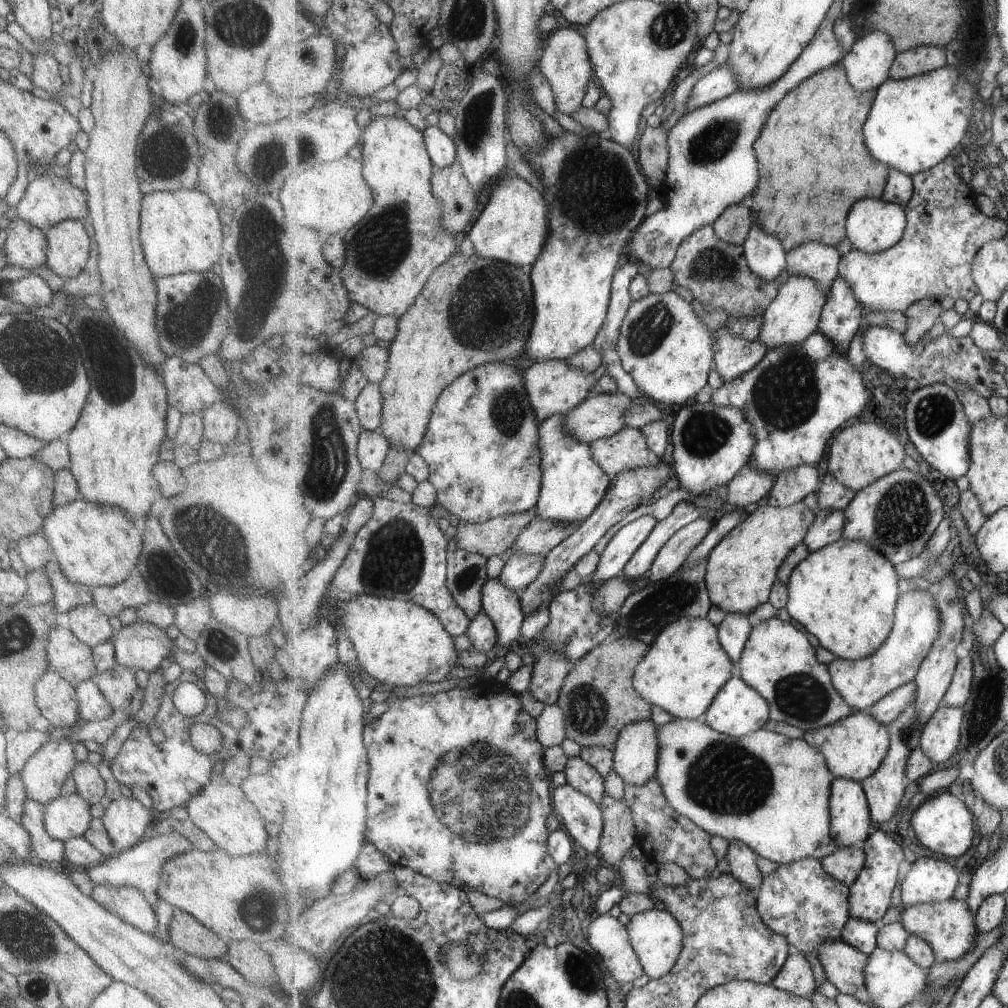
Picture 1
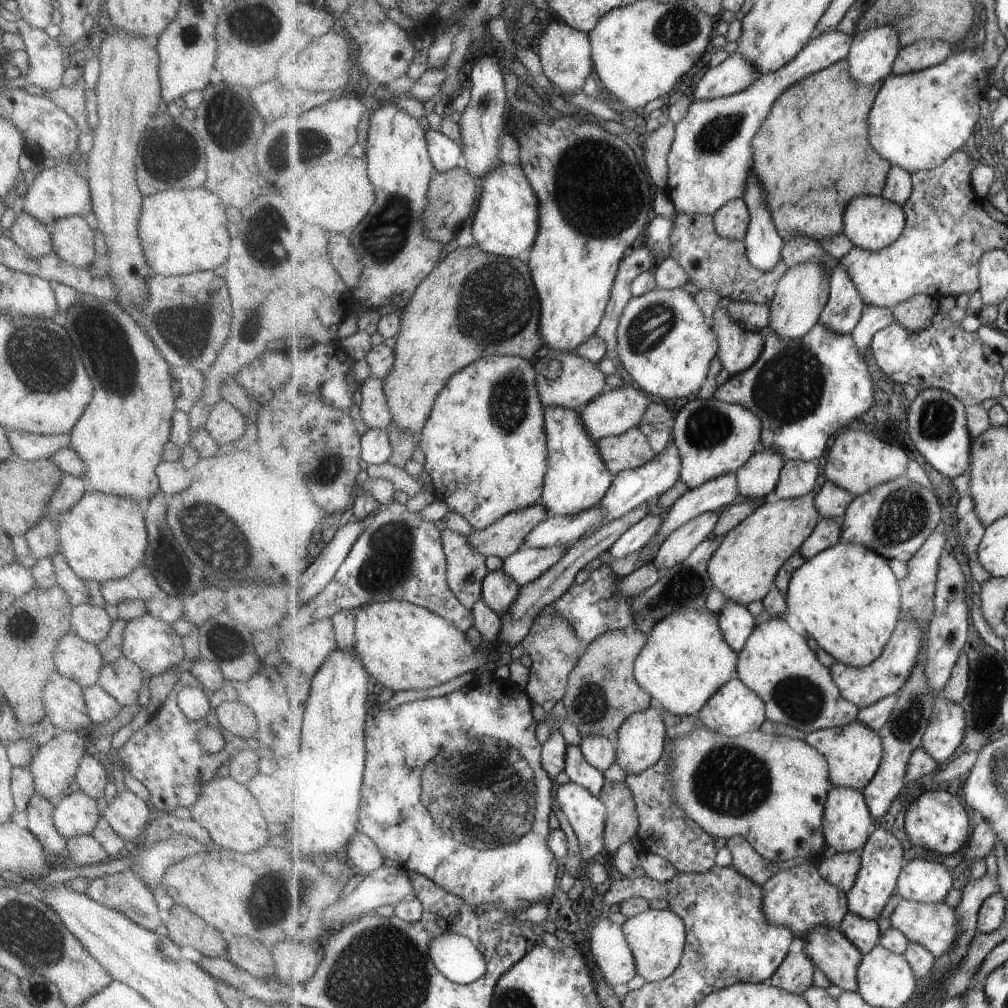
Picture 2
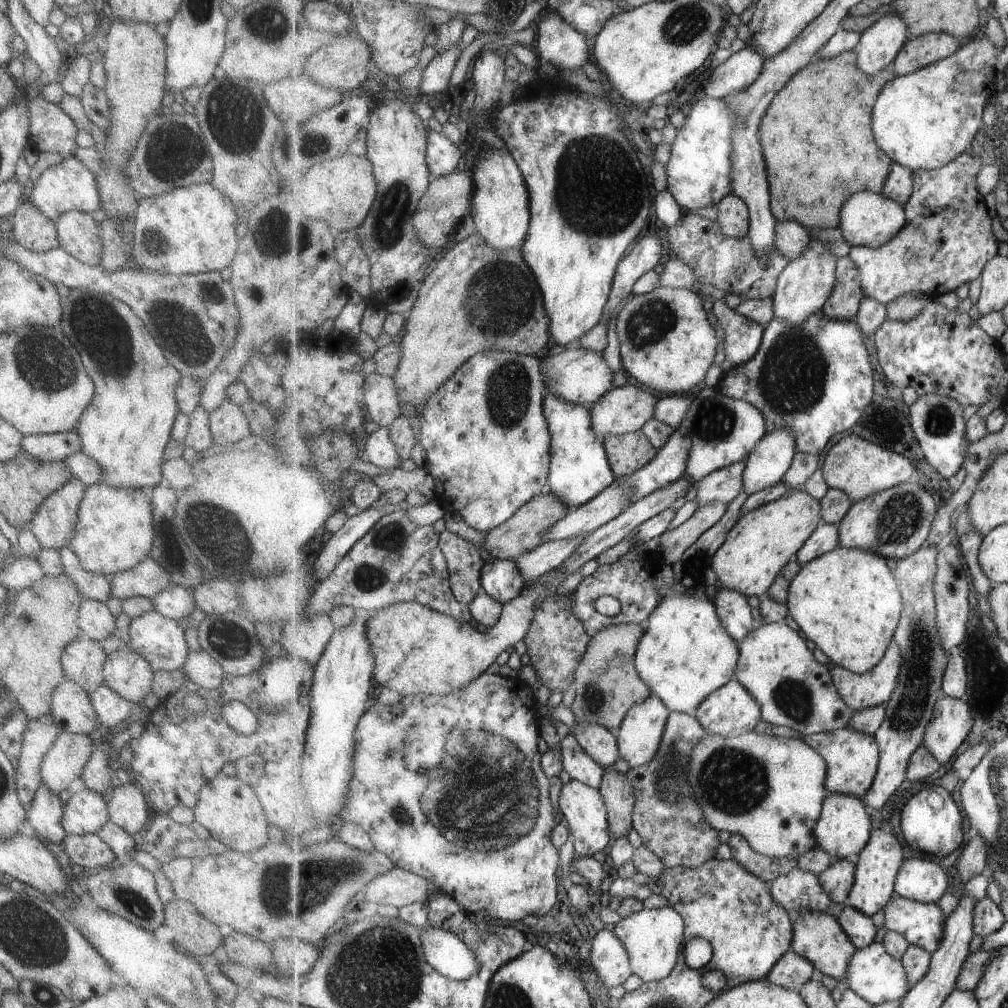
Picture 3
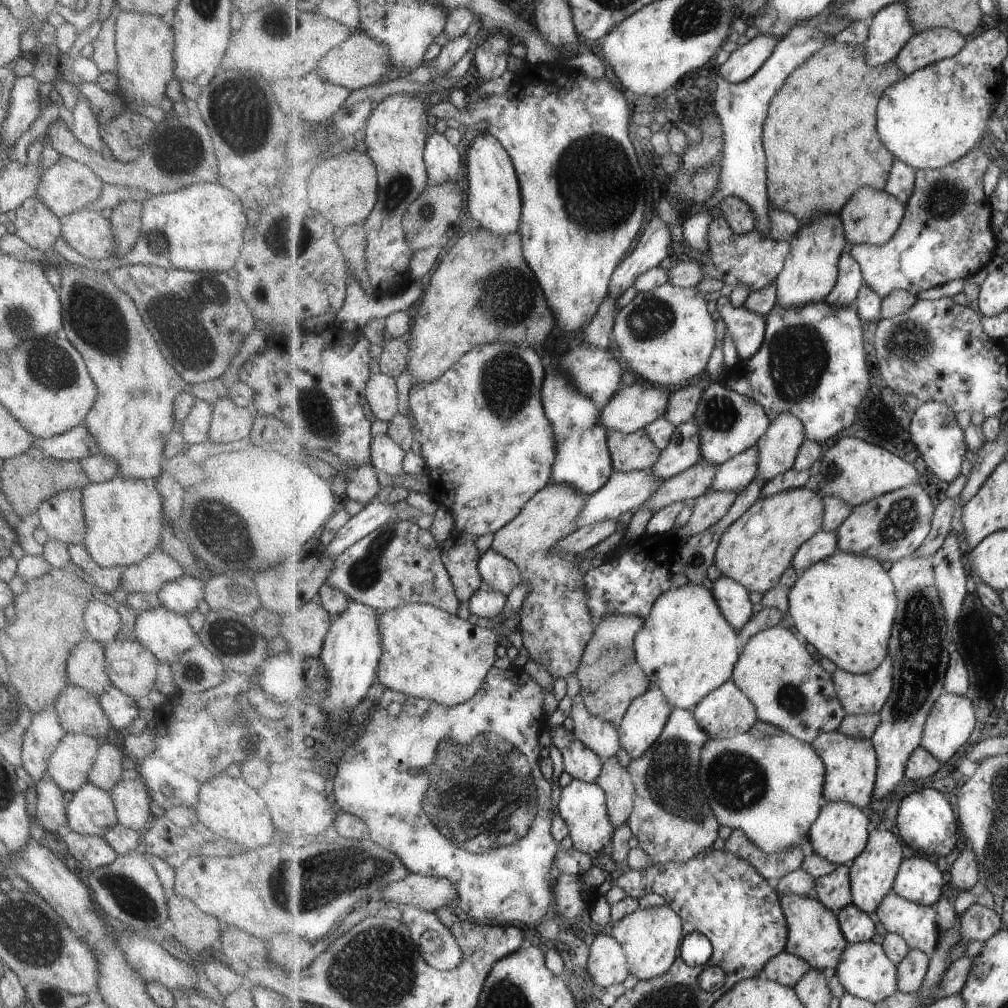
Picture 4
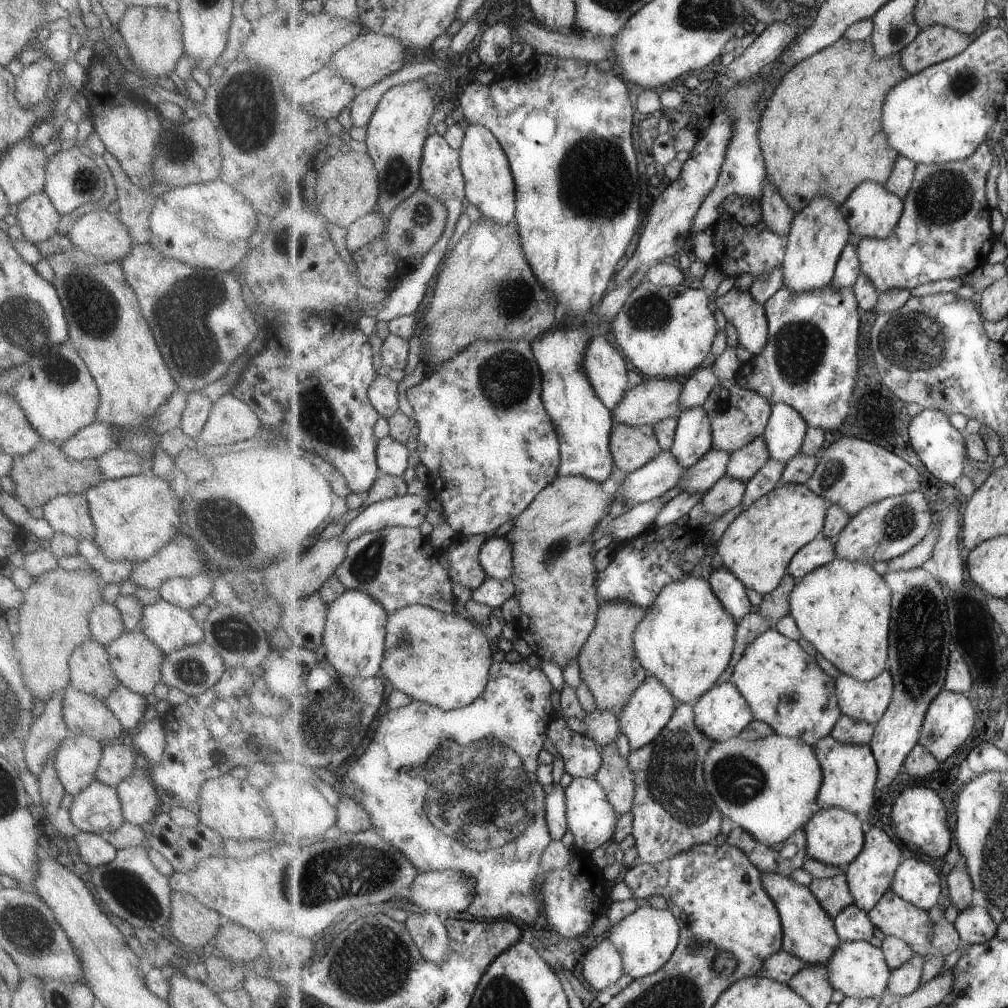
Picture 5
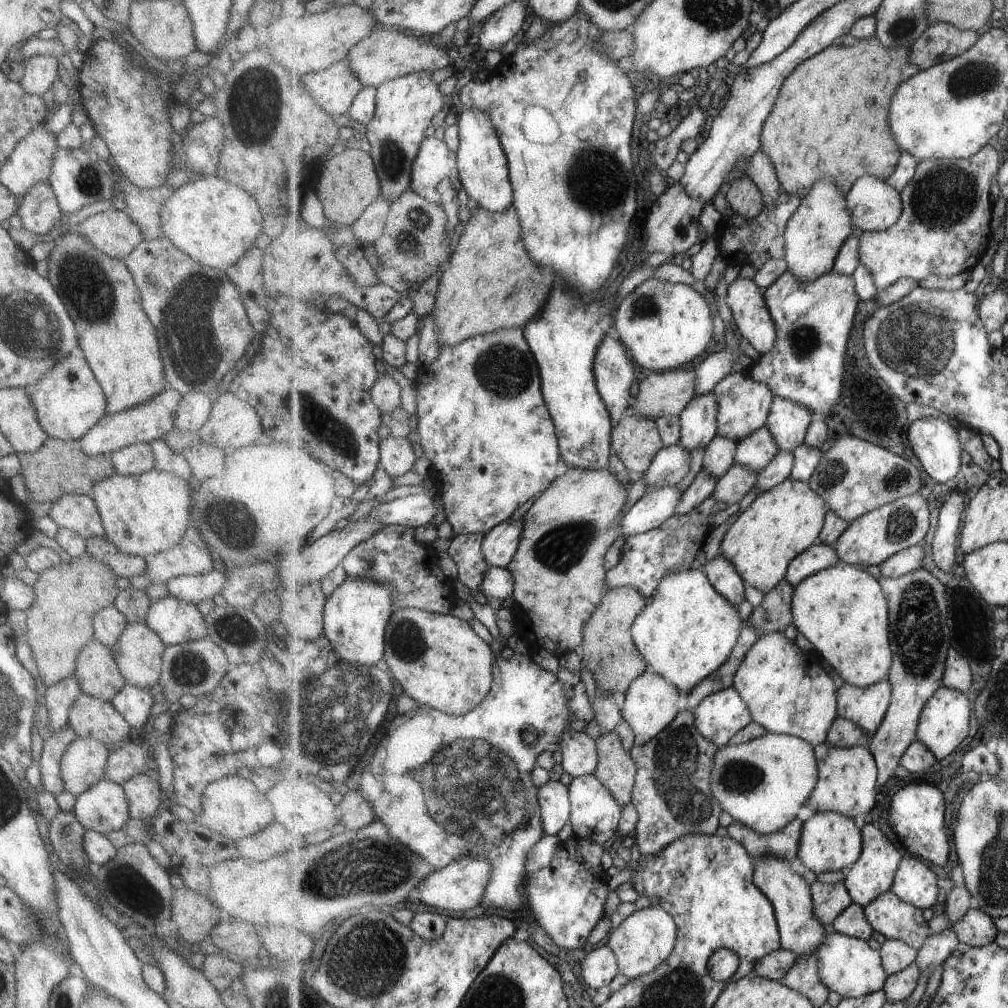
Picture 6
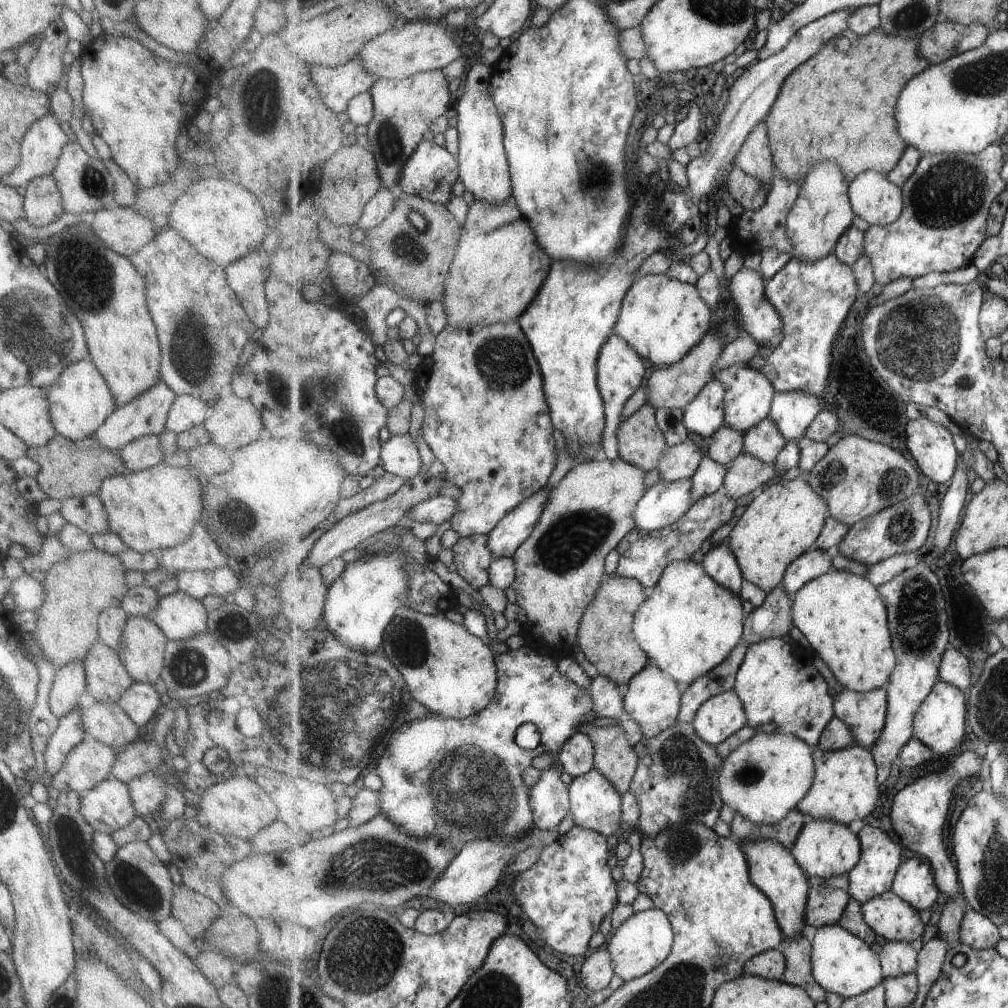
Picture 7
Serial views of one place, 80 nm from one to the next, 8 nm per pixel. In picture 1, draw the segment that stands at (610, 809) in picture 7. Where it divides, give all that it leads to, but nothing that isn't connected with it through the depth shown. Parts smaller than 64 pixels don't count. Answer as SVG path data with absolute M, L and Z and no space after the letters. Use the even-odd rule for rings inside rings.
M568 783L553 788L554 813L561 827L586 853L595 853L601 846L604 815L600 804Z

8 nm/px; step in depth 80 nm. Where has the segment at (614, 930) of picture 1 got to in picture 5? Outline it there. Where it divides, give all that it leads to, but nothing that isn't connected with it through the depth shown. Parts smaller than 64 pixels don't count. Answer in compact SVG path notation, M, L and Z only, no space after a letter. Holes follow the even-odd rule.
M604 936L595 942L583 960L583 977L595 990L617 984L623 976L624 960L619 949Z

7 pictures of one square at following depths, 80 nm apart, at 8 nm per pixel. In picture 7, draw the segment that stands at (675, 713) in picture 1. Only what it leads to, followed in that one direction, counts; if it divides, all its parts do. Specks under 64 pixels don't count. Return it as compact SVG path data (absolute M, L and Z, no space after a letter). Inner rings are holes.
M692 559L673 562L663 572L659 583L647 592L647 600L636 612L634 620L636 639L650 656L651 663L659 665L683 687L723 664L742 642L746 622L743 599L711 577L702 563L697 564Z

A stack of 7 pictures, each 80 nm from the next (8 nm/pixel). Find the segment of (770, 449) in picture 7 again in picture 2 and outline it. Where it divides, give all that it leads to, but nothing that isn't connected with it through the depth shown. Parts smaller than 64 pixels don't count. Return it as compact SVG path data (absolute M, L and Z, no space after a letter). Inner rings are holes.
M729 472L725 476L719 476L715 480L711 480L705 484L701 484L698 488L689 489L682 497L679 497L674 505L672 506L670 512L665 518L665 524L657 530L659 534L655 534L653 538L649 540L649 544L645 546L642 550L643 552L640 556L647 557L648 554L656 555L659 552L659 548L665 544L665 540L677 532L679 528L683 528L685 524L689 524L691 520L701 516L701 514L707 514L707 512L720 512L725 508L729 508L731 505L734 505L739 499L739 486L737 484L737 474L736 472Z

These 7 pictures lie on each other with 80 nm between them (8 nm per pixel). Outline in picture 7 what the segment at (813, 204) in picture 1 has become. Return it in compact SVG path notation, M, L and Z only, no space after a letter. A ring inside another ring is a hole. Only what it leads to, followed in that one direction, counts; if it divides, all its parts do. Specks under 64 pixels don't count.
M879 27L868 32L867 36L863 36L859 35L858 32L853 32L851 29L848 29L831 42L828 42L817 54L815 54L815 56L812 56L809 59L809 62L805 62L803 66L799 66L795 72L792 72L787 77L775 104L773 104L772 109L769 112L766 122L768 124L768 135L770 138L769 144L772 150L772 155L774 156L774 166L787 178L790 178L796 183L803 184L809 171L815 164L828 160L837 161L842 166L849 182L856 179L866 170L876 170L877 172L882 172L888 175L897 164L899 164L908 144L900 133L898 120L896 119L896 108L898 107L897 98L903 94L903 89L907 86L907 83L909 83L914 76L926 71L931 64L925 57L920 55L919 44L922 41L921 37L906 39L900 36L887 36L885 32L886 30Z

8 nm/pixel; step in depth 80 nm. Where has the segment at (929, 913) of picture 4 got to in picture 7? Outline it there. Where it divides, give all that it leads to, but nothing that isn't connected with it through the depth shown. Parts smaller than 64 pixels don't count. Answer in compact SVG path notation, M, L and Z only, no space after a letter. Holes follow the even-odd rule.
M892 890L876 896L862 905L864 921L876 932L883 936L889 943L907 941L919 947L921 938L925 934L925 925L919 918L919 910L909 904L902 897L897 896Z

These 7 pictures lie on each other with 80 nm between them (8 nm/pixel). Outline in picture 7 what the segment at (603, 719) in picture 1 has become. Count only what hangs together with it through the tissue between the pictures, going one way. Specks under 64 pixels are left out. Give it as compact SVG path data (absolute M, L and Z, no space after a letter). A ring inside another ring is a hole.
M616 573L607 575L580 624L577 643L584 656L595 666L598 674L613 679L623 689L651 662L634 633L636 612L647 596L647 588L641 581Z

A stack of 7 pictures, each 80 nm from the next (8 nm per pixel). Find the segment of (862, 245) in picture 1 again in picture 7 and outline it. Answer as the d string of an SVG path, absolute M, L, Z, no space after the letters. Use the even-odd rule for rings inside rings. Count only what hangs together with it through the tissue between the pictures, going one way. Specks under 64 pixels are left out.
M866 170L850 182L850 199L856 214L871 225L894 223L904 209L904 192L887 174Z

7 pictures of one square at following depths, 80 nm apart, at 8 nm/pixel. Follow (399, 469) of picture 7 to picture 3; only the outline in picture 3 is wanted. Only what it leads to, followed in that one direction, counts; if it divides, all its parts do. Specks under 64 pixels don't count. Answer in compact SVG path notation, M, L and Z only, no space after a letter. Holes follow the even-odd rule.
M380 427L369 434L364 446L364 460L386 471L394 471L401 466L401 458L397 445L391 440L390 427Z

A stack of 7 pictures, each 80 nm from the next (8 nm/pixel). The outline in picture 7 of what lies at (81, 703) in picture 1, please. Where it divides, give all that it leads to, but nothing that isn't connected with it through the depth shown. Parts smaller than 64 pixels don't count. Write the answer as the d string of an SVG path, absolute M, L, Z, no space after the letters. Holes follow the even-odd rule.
M135 681L119 697L116 705L143 731L144 726L159 708L159 696L153 684Z

